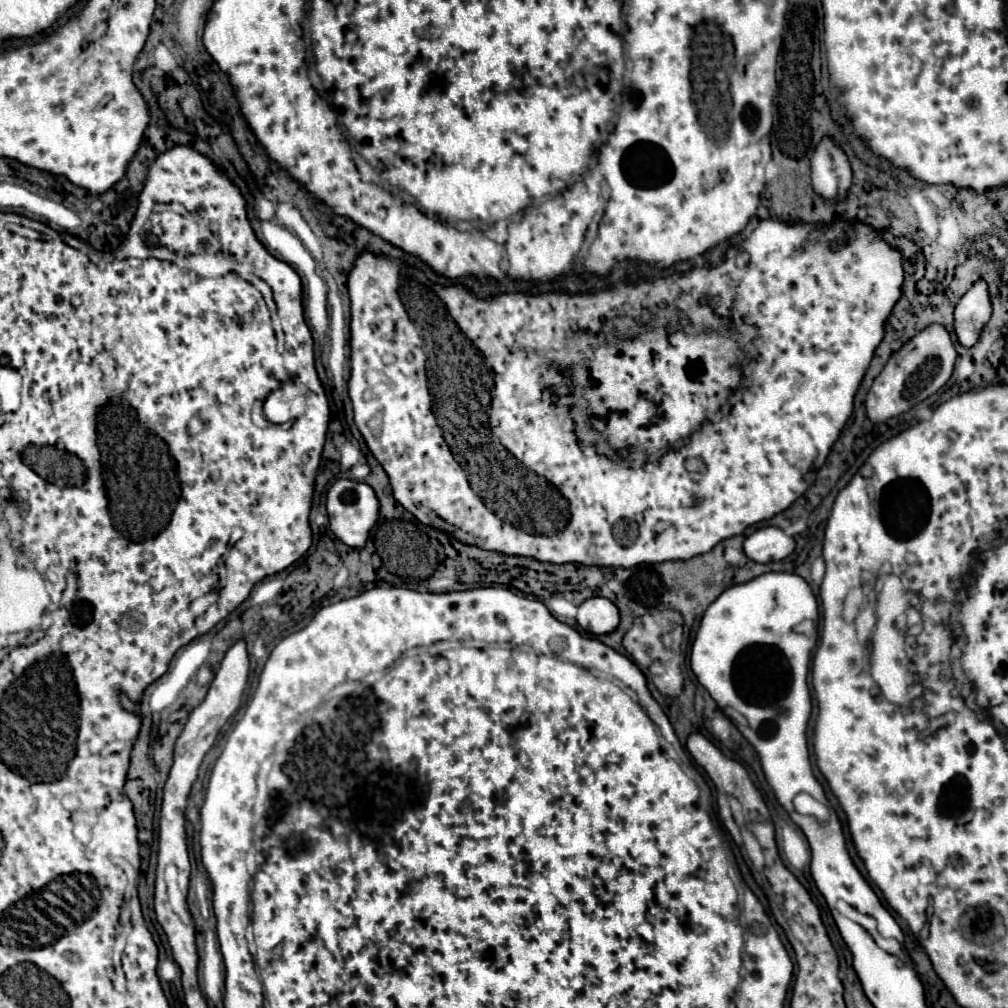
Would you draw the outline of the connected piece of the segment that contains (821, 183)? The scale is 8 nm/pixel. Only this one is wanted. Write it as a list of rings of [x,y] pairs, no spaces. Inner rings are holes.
[[[822,139],[812,157],[812,187],[826,201],[840,203],[852,185],[852,169],[842,149],[832,139]]]

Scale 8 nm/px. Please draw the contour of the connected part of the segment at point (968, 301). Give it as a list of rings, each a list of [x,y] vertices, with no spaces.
[[[980,279],[958,301],[954,311],[954,333],[962,347],[976,345],[980,331],[990,319],[990,313],[992,313],[990,295],[986,291],[986,283]]]

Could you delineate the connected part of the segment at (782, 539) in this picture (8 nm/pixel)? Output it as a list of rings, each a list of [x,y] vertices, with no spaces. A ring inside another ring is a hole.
[[[762,527],[744,541],[744,553],[756,563],[770,563],[788,557],[794,551],[794,539],[778,527]]]

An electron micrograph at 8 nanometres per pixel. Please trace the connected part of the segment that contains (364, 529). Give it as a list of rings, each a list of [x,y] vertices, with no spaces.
[[[338,479],[326,495],[326,509],[330,517],[330,529],[332,533],[346,545],[350,547],[364,547],[370,529],[378,521],[378,499],[372,491],[370,485],[362,481],[352,481],[352,479]]]

